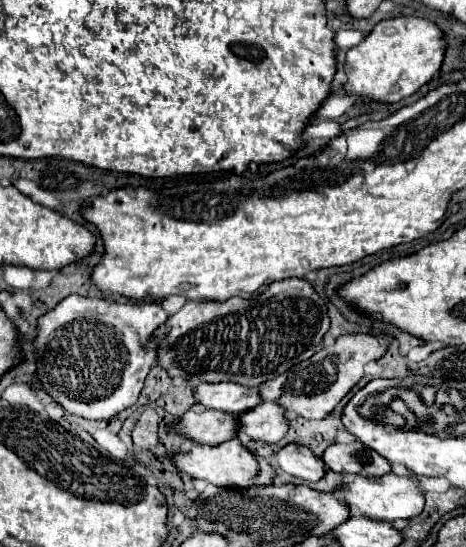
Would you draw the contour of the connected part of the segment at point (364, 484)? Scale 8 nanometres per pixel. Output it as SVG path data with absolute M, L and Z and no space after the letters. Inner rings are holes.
M387 474L383 478L355 476L351 484L343 484L339 488L339 494L345 496L345 502L353 514L357 516L363 514L367 518L385 520L385 522L393 522L399 518L407 518L407 520L415 518L423 512L423 506L425 506L425 492L417 486L417 482L413 478L405 478L397 474Z

